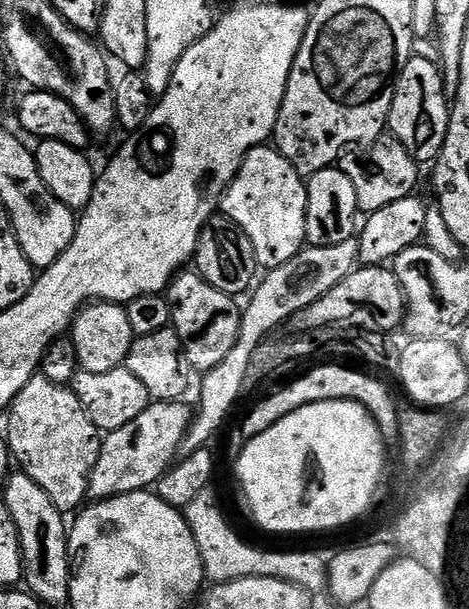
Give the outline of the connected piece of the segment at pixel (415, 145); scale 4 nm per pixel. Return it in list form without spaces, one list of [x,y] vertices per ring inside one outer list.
[[[413,55],[407,60],[395,79],[395,94],[389,118],[390,136],[396,137],[413,160],[420,163],[434,162],[439,156],[451,118],[448,86],[443,83],[440,66],[432,61],[419,55]]]

